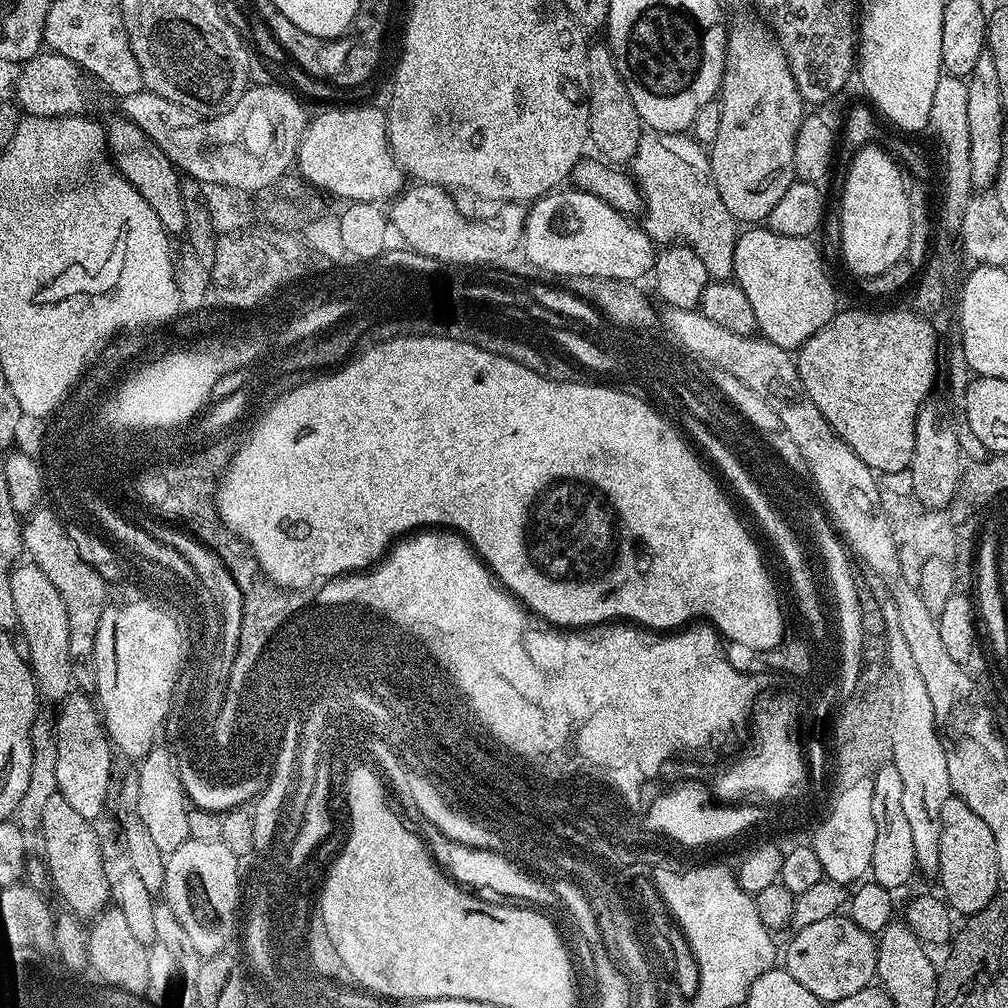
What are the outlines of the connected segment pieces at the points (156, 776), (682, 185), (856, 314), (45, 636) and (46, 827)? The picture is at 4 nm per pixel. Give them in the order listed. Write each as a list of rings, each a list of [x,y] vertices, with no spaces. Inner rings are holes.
[[[154,746],[145,754],[143,760],[139,761],[138,768],[140,769],[135,775],[138,778],[138,814],[141,815],[142,823],[147,827],[151,840],[163,854],[178,850],[178,846],[182,846],[182,842],[186,842],[190,834],[190,796],[180,781],[176,759],[167,747]]]
[[[648,130],[638,142],[630,172],[640,185],[642,227],[646,235],[660,246],[682,241],[683,247],[702,258],[702,266],[706,266],[712,280],[731,281],[738,222],[726,210],[722,194],[718,194],[709,153],[691,135]]]
[[[848,308],[837,311],[831,322],[822,326],[798,349],[796,368],[802,378],[802,386],[810,394],[814,406],[822,410],[832,429],[877,474],[908,468],[912,462],[916,416],[929,399],[928,391],[936,380],[938,344],[933,322],[915,311],[903,312],[892,308],[889,312],[867,312],[864,308]]]
[[[31,562],[21,563],[12,571],[10,593],[14,596],[18,632],[24,635],[26,659],[36,679],[36,690],[41,701],[59,702],[73,691],[72,663],[70,662],[70,622],[66,622],[66,606],[49,579]]]
[[[59,794],[47,800],[42,809],[42,820],[38,829],[44,835],[44,860],[48,863],[48,876],[64,899],[69,913],[77,918],[96,918],[109,907],[111,887],[107,884],[103,869],[102,836],[95,832],[93,821],[82,818],[70,807],[70,802]]]

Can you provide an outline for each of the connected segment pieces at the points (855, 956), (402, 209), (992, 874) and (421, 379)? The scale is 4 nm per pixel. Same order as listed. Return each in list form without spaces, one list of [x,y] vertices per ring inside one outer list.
[[[837,914],[830,918],[822,918],[822,922],[813,922],[811,926],[795,929],[792,941],[788,944],[788,953],[783,953],[782,967],[788,971],[790,978],[802,982],[810,994],[823,1000],[825,1005],[831,1006],[842,998],[850,998],[850,994],[858,994],[858,990],[869,987],[877,979],[876,974],[876,950],[878,940],[875,935],[862,926],[858,926],[846,914]]]
[[[413,183],[405,187],[391,201],[390,224],[409,244],[411,251],[422,256],[432,256],[448,264],[465,266],[488,266],[500,256],[500,252],[512,252],[521,247],[524,239],[524,217],[526,208],[520,202],[504,202],[499,205],[500,213],[496,224],[488,220],[471,220],[460,213],[452,201],[453,193],[439,184]]]
[[[955,794],[946,798],[940,817],[942,842],[938,842],[938,883],[944,891],[940,892],[953,913],[961,912],[961,917],[967,918],[985,908],[1002,888],[994,834],[990,834],[990,826]]]
[[[396,340],[396,344],[384,344],[384,348],[376,348],[376,352],[368,352],[364,360],[356,360],[348,372],[340,372],[340,376],[332,376],[332,380],[316,380],[316,384],[308,384],[308,388],[300,388],[300,392],[292,392],[292,396],[279,396],[263,409],[264,417],[252,428],[248,441],[237,450],[228,464],[228,469],[219,477],[218,487],[215,489],[215,506],[219,512],[221,523],[232,532],[233,535],[244,541],[247,549],[255,557],[259,565],[259,571],[272,584],[278,582],[307,582],[317,580],[327,572],[337,572],[339,577],[349,572],[352,566],[364,564],[364,560],[372,560],[380,548],[384,548],[384,540],[393,533],[401,533],[411,524],[421,524],[423,520],[448,520],[448,524],[458,526],[458,530],[472,544],[484,551],[488,561],[496,565],[497,571],[504,576],[507,584],[512,584],[528,604],[536,604],[544,616],[552,620],[564,621],[565,623],[584,623],[584,620],[600,620],[600,616],[636,616],[639,620],[648,620],[648,624],[676,624],[676,620],[684,620],[691,612],[708,612],[708,616],[716,616],[720,620],[720,628],[724,632],[732,632],[736,640],[744,640],[744,644],[756,644],[756,648],[768,647],[776,643],[780,635],[780,616],[776,608],[776,600],[773,600],[772,588],[769,587],[768,579],[765,579],[764,565],[757,559],[756,548],[749,543],[748,536],[740,532],[740,524],[732,520],[732,512],[728,512],[728,504],[720,500],[716,488],[712,488],[712,480],[696,468],[688,451],[681,448],[679,441],[675,441],[674,435],[663,429],[660,420],[655,414],[655,407],[647,399],[632,397],[622,393],[619,387],[605,386],[602,383],[587,382],[588,384],[563,384],[560,380],[554,380],[547,375],[540,380],[545,373],[524,372],[524,368],[516,368],[516,364],[508,364],[508,360],[496,360],[496,356],[488,356],[488,352],[476,352],[476,348],[464,348],[464,344],[452,344],[452,340]]]

